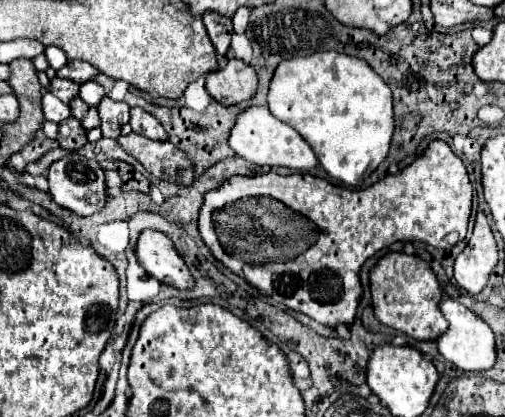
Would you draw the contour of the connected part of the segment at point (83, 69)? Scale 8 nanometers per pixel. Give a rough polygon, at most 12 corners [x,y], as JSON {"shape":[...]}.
{"shape":[[69,60],[57,78],[77,84],[93,80],[97,68],[83,60]]}

